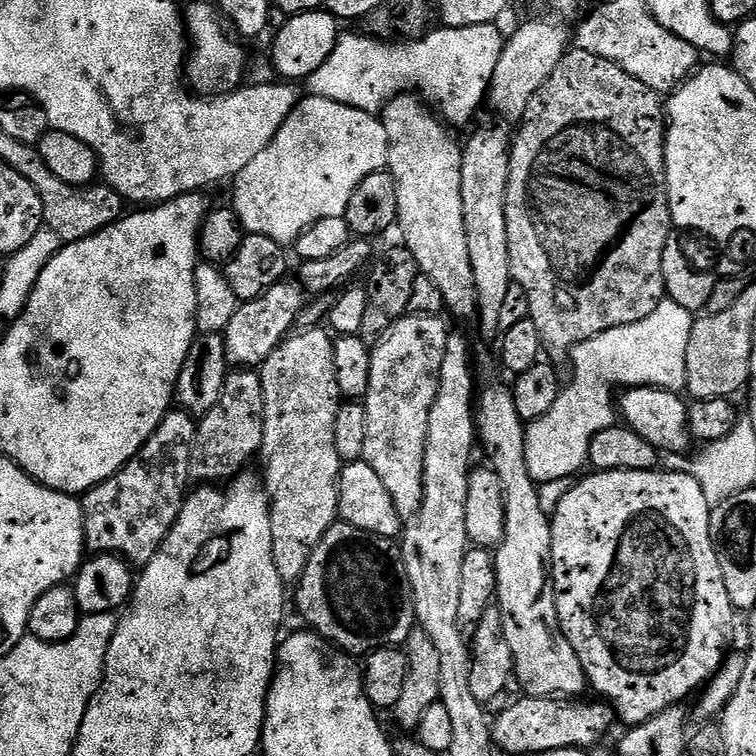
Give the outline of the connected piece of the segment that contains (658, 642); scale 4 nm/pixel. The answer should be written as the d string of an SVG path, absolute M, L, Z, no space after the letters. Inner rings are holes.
M663 470L593 471L591 475L580 478L585 480L577 479L575 481L577 484L557 502L556 513L553 511L550 516L552 585L556 595L558 622L570 646L574 646L574 654L578 654L578 662L582 662L591 691L596 691L597 697L603 698L611 705L620 724L622 722L624 726L635 726L645 724L647 720L662 714L662 710L677 707L692 691L695 693L701 686L707 685L708 681L720 671L720 665L726 658L724 647L727 646L728 635L732 632L734 609L730 602L730 594L726 594L726 582L722 582L722 566L718 566L718 554L712 541L712 508L708 503L705 485L700 484L692 476Z

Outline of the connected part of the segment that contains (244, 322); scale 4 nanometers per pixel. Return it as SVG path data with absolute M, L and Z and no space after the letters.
M281 282L270 286L266 294L253 300L241 303L238 310L234 310L234 319L230 326L222 333L226 346L226 358L229 365L236 370L256 370L261 364L278 350L278 346L288 339L290 333L296 328L296 319L306 303L306 293L299 283Z

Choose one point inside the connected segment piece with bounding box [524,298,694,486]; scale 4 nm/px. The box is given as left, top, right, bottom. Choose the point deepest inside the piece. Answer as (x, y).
(652, 353)

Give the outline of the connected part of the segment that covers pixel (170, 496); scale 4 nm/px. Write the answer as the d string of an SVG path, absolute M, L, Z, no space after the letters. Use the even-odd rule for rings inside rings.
M183 410L169 411L164 421L156 428L147 442L138 450L138 454L126 466L122 466L106 482L94 486L83 493L84 509L84 546L89 553L118 556L132 566L149 564L158 554L162 542L170 534L184 501L189 495L190 487L190 454L196 441L198 420L190 412Z

